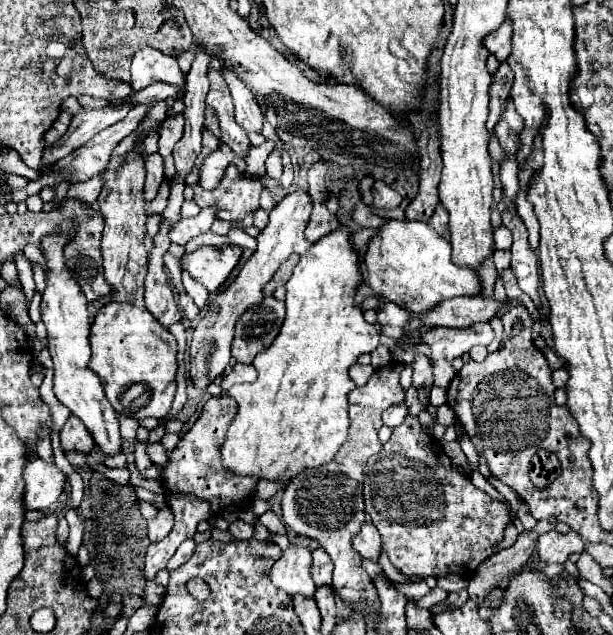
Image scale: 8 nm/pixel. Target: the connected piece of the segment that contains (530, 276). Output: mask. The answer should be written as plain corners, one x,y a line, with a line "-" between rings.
501,213
503,225
513,231
513,247
511,247
511,271
515,273
519,287
533,299
537,309
543,309
541,301
541,279
539,279
539,265
537,265
537,253
531,251
531,245
527,241
527,229
523,221
515,213

